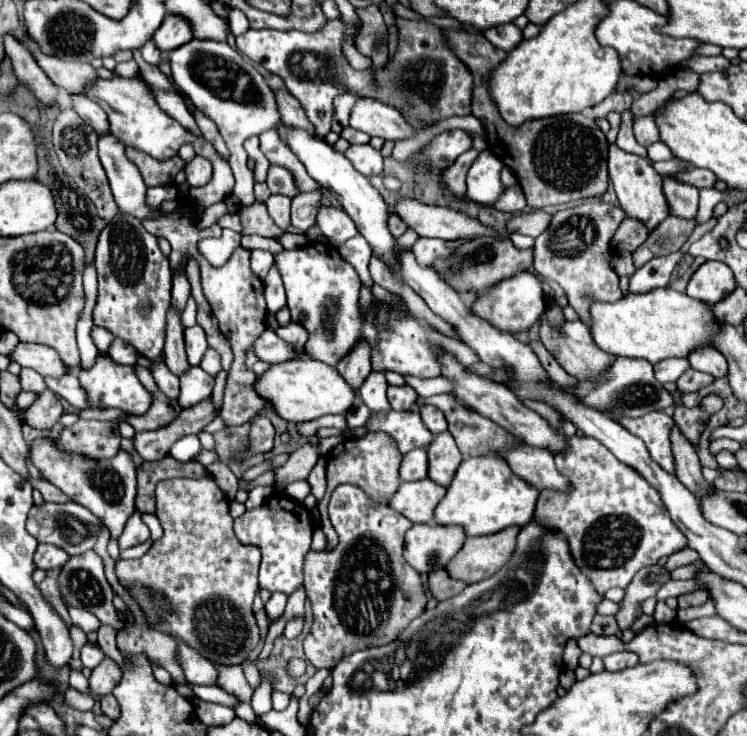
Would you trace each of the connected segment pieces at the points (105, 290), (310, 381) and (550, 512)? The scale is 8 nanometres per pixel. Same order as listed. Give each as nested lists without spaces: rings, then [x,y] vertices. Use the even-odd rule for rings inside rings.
[[[116,215],[100,233],[96,245],[96,273],[98,273],[98,303],[94,307],[94,325],[108,329],[114,337],[128,341],[138,355],[152,361],[150,373],[162,393],[177,399],[179,379],[164,363],[164,335],[166,309],[170,307],[172,269],[168,257],[158,247],[158,237],[150,235],[136,217]]]
[[[308,357],[272,365],[256,379],[254,389],[274,409],[274,413],[288,423],[304,423],[330,413],[344,415],[356,401],[356,393],[348,383],[344,383],[334,367]]]
[[[574,435],[568,439],[568,449],[554,459],[556,469],[572,483],[572,491],[568,495],[562,495],[560,491],[542,491],[536,505],[536,519],[540,519],[544,527],[552,527],[552,531],[562,531],[562,535],[568,539],[572,559],[580,571],[592,579],[592,587],[596,587],[600,595],[612,587],[624,589],[636,571],[656,565],[660,557],[668,557],[686,547],[686,537],[672,523],[656,489],[650,487],[636,471],[632,471],[632,467],[616,461],[600,441]]]

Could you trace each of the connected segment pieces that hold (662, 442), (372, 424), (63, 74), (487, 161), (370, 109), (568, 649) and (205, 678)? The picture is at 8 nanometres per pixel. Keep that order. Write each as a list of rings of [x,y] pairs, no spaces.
[[[652,411],[640,419],[622,419],[622,427],[626,427],[632,435],[640,437],[646,443],[652,459],[670,473],[674,473],[674,457],[670,449],[672,425],[674,419],[662,411]]]
[[[416,409],[410,411],[388,411],[388,413],[370,413],[370,419],[364,425],[370,433],[386,433],[394,439],[400,455],[416,447],[426,447],[434,435],[420,421],[420,413]]]
[[[12,31],[12,35],[32,53],[36,63],[42,67],[42,71],[52,79],[54,85],[58,85],[66,93],[82,93],[82,83],[88,83],[88,79],[96,79],[96,71],[88,63],[68,63],[64,59],[56,59],[56,55],[44,55],[40,47],[36,47],[36,41],[28,33]]]
[[[482,151],[472,163],[466,177],[468,197],[476,203],[494,203],[504,191],[504,185],[500,183],[500,169],[500,159],[488,151]]]
[[[358,99],[350,115],[350,125],[370,137],[382,137],[384,141],[414,137],[412,125],[394,107],[388,107],[376,99]]]
[[[569,639],[563,653],[563,663],[565,668],[575,670],[579,665],[579,657],[581,654],[582,651],[578,647],[577,641],[575,639]]]
[[[178,641],[178,649],[176,649],[176,659],[184,671],[186,681],[190,683],[202,683],[202,685],[214,685],[216,681],[216,669],[212,665],[210,659],[202,657],[200,653],[196,653],[196,649],[192,649],[190,645],[186,645],[184,641]]]

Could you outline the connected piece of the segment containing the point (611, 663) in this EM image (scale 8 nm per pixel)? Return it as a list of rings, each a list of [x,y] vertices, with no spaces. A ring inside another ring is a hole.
[[[622,651],[622,653],[614,653],[614,655],[604,657],[602,663],[604,663],[606,671],[618,671],[618,669],[628,669],[628,667],[638,665],[638,657],[630,651]]]

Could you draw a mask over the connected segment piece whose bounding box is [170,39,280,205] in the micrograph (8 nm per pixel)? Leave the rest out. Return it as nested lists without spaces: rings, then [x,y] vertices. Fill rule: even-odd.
[[[192,39],[180,45],[176,51],[170,53],[172,63],[172,77],[178,87],[192,99],[194,107],[202,111],[208,119],[212,119],[224,137],[228,151],[230,151],[230,167],[236,177],[234,195],[240,199],[242,205],[252,205],[254,199],[254,175],[246,167],[248,155],[242,143],[250,135],[260,135],[280,123],[280,113],[276,107],[276,99],[272,89],[266,85],[262,75],[256,67],[246,61],[236,49],[232,49],[226,41],[214,39]]]

